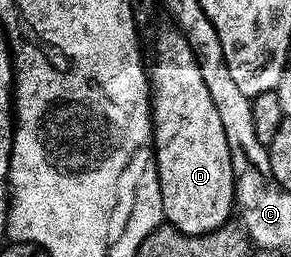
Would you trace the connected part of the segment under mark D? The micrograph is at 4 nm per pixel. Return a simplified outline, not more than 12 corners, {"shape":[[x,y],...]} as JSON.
{"shape":[[188,40],[148,66],[162,216],[210,234],[236,210],[228,136]]}

